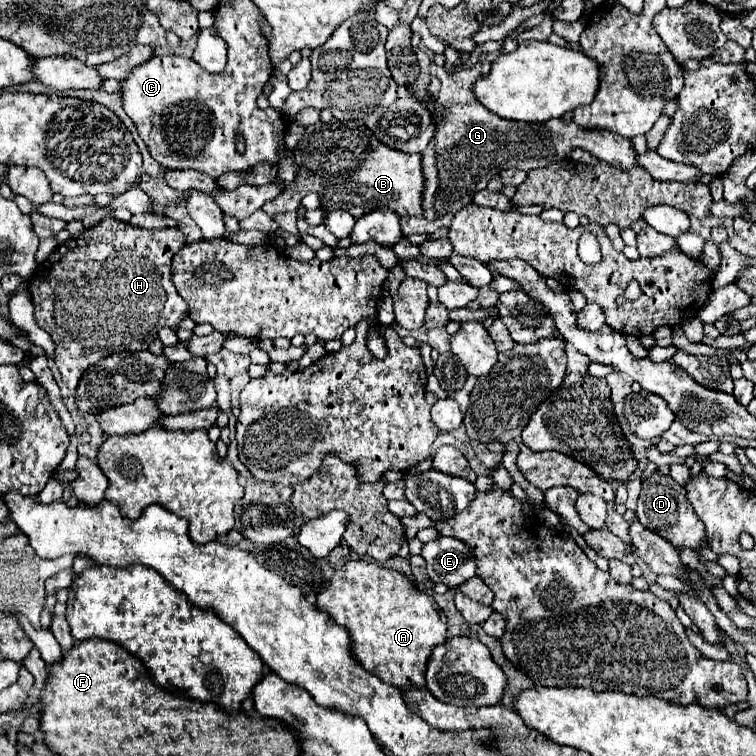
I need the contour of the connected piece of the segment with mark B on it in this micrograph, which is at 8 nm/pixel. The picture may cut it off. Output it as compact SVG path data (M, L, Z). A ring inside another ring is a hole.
M338 120L338 138L302 138L294 150L300 176L290 184L278 200L270 200L262 210L270 216L294 212L298 200L308 192L316 192L326 210L346 210L354 218L378 208L390 208L398 216L424 216L424 172L422 154L404 154L386 148L362 120Z

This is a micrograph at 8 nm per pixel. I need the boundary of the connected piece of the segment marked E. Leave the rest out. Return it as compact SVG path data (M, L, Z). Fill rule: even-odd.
M438 536L424 544L422 556L428 562L428 576L432 582L444 582L448 588L456 588L476 576L474 552L458 538Z

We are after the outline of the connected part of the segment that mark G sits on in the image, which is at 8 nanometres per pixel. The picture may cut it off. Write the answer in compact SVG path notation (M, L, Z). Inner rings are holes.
M422 50L416 52L420 60L420 78L410 86L418 100L422 100L430 112L436 116L438 128L436 128L436 154L438 154L438 172L440 172L440 190L436 194L434 206L440 214L446 212L458 212L460 208L468 206L472 202L472 196L486 188L488 180L496 176L504 168L520 168L520 170L534 170L544 168L558 158L568 158L568 152L572 148L584 148L590 154L594 154L598 160L608 162L614 168L630 170L638 166L638 156L634 152L632 140L626 140L620 134L606 132L606 130L582 130L574 122L566 124L560 118L552 118L546 124L536 122L518 122L518 120L502 120L500 116L494 116L488 108L482 108L478 102L468 104L448 104L444 112L434 102L424 100L426 84L430 82L428 68L430 68L430 56Z

